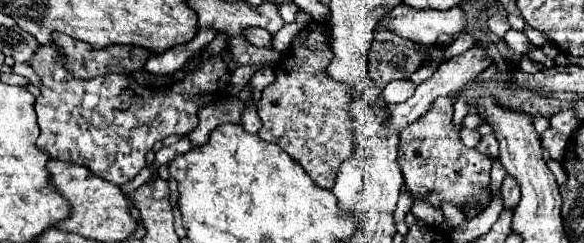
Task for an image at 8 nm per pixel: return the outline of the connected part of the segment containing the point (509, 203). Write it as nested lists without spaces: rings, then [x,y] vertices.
[[[512,175],[504,177],[504,183],[500,187],[502,199],[504,199],[504,209],[514,209],[520,201],[520,185],[516,183],[516,179]]]

